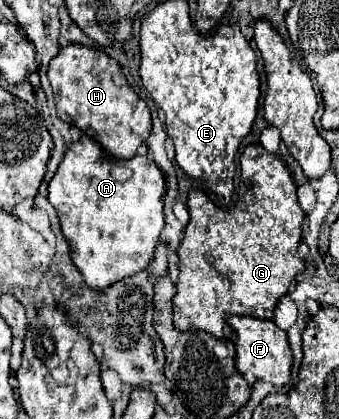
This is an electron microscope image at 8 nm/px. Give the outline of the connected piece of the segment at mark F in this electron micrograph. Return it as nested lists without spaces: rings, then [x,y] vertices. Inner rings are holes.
[[[229,315],[229,325],[237,335],[237,341],[235,341],[237,371],[241,371],[245,381],[253,383],[255,379],[263,379],[273,383],[275,387],[285,385],[291,377],[291,363],[293,363],[293,353],[287,343],[285,331],[281,331],[273,321],[243,317],[243,315]]]

